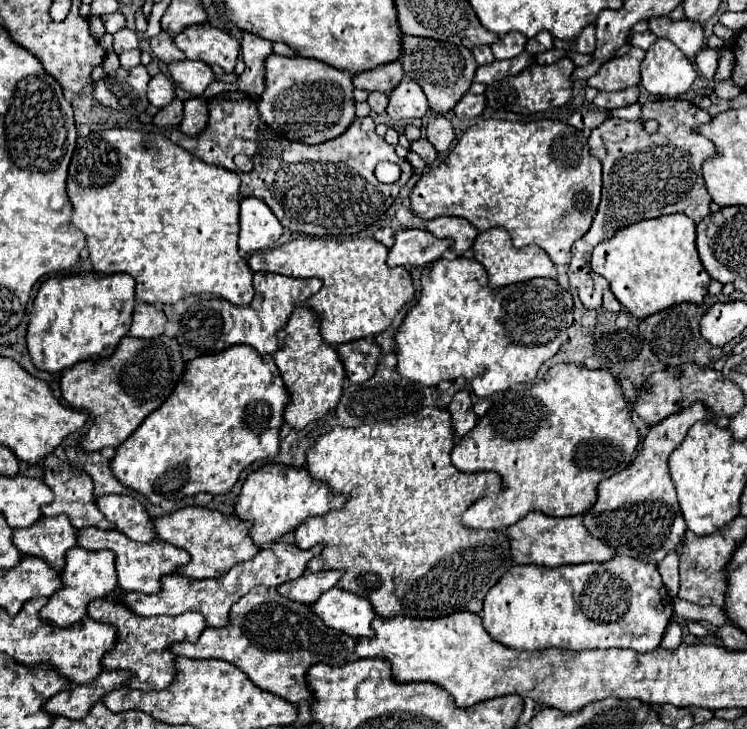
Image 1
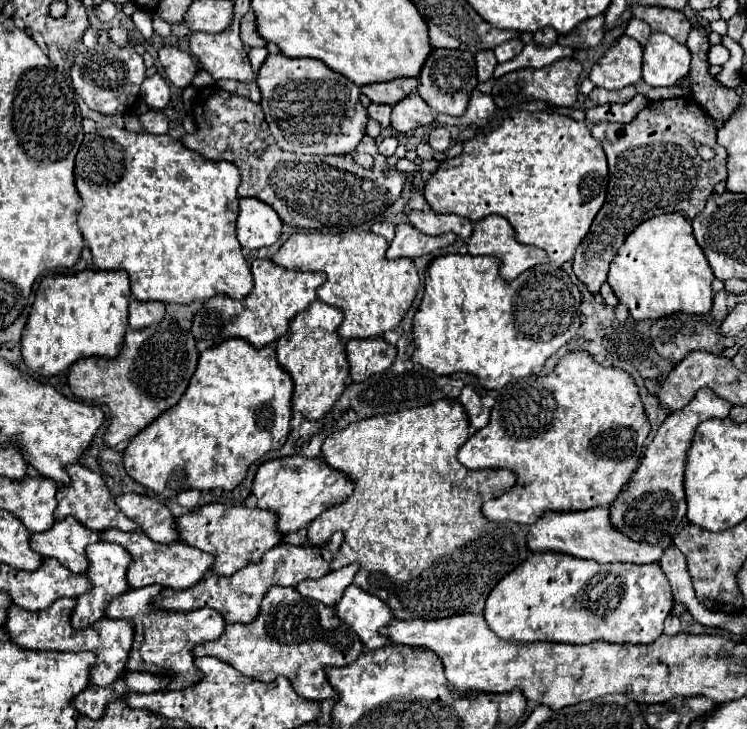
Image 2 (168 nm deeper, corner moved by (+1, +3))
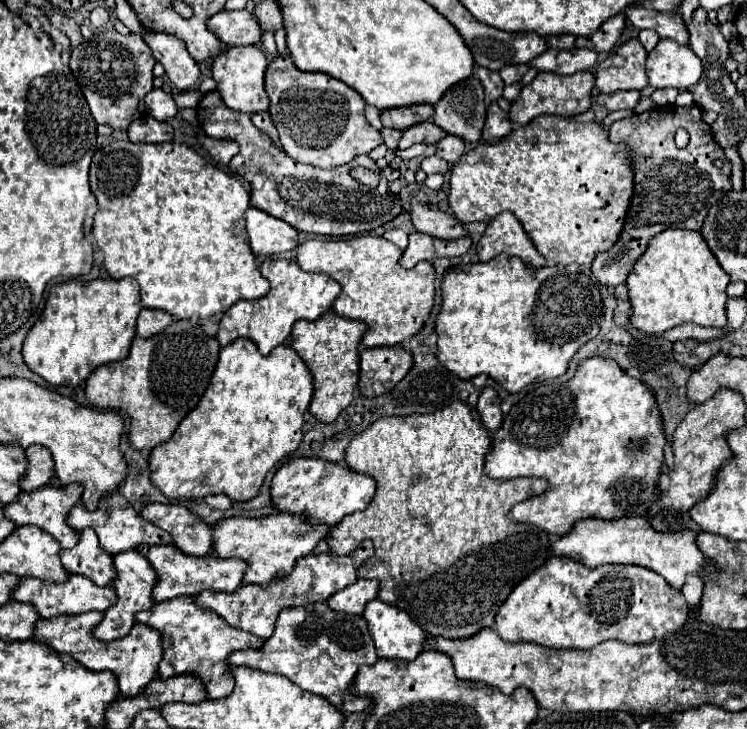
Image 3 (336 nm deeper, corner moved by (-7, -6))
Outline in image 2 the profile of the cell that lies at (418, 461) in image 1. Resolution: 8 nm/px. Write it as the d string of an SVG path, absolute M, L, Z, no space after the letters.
M445 398L445 400L437 400L435 404L429 404L429 406L423 406L423 408L409 408L409 410L393 412L393 414L387 414L387 416L373 416L369 420L353 422L345 430L335 432L333 436L329 436L325 440L325 446L323 446L323 450L325 450L323 458L325 458L325 462L331 468L335 468L335 470L345 472L355 482L355 492L353 492L353 496L347 502L325 510L317 520L311 522L309 534L307 534L309 544L323 546L323 544L327 544L327 540L331 538L333 532L337 532L337 530L345 532L345 542L343 542L341 550L335 554L335 558L331 562L331 568L337 570L337 568L343 568L343 566L347 566L351 562L359 562L361 570L355 576L355 584L359 588L363 588L365 592L369 592L369 594L381 598L383 602L387 602L397 620L409 620L409 618L437 620L437 618L449 618L449 616L469 614L469 612L481 614L483 606L485 606L485 600L487 600L489 592L495 588L495 584L501 578L505 578L509 572L513 572L527 558L525 556L525 538L527 538L525 534L527 534L527 526L521 526L517 522L489 522L481 514L483 502L509 492L515 486L515 482L517 482L517 474L511 474L511 470L467 470L465 466L455 468L457 450L467 442L467 438L469 438L469 420L467 420L465 408L461 406L461 402Z

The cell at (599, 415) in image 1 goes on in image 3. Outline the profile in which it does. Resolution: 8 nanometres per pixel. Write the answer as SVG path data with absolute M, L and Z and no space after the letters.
M591 357L577 365L575 375L567 383L543 383L521 393L519 401L505 415L503 425L493 433L483 471L492 479L547 479L549 489L543 495L517 503L507 517L517 523L535 525L547 533L565 535L579 519L619 519L651 499L663 465L663 447L661 413L645 383L625 375L619 365L607 357Z

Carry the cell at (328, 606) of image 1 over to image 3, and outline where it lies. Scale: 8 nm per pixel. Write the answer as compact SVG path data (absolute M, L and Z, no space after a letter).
M373 599L365 605L363 619L381 659L409 661L421 653L425 633L405 611Z

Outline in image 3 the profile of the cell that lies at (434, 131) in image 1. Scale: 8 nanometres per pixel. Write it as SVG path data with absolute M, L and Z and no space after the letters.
M445 135L445 137L437 143L437 155L439 155L441 159L445 159L447 163L459 161L459 157L463 155L463 151L465 151L465 143L463 143L459 137L455 137L455 135Z

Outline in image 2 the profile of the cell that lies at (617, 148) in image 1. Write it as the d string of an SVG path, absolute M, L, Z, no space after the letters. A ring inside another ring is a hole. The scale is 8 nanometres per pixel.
M691 98L651 102L631 122L597 122L591 132L603 144L611 176L607 200L575 252L573 272L593 294L597 294L607 280L615 252L641 222L667 212L679 212L691 220L705 208L705 200L713 194L715 184L727 178L727 152L717 144L709 116ZM693 140L713 148L717 152L715 160L701 160ZM709 170L717 170L717 174L711 178Z

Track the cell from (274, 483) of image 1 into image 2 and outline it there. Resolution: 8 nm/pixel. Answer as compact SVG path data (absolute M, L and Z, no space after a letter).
M291 456L289 458L275 458L267 460L259 466L251 494L257 498L257 506L265 510L273 510L279 518L279 530L283 534L305 528L311 524L321 512L331 506L345 502L355 490L351 478L335 468L327 466L321 458L307 458L307 456Z

